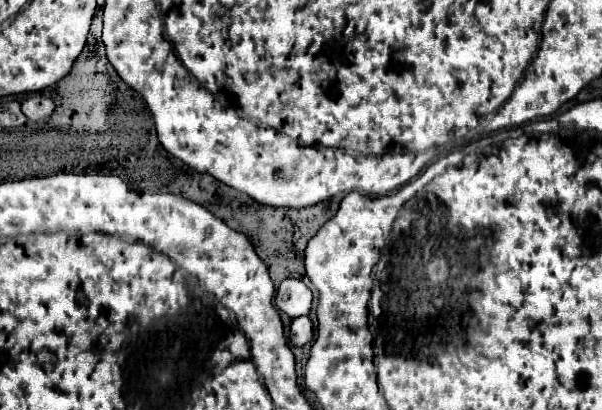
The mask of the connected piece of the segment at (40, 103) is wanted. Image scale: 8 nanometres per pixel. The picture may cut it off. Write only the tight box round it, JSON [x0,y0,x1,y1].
[21,94,55,120]

